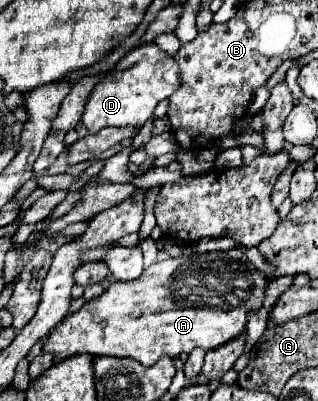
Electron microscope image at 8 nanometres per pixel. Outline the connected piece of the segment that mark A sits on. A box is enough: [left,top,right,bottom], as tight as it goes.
[42,249,266,367]

